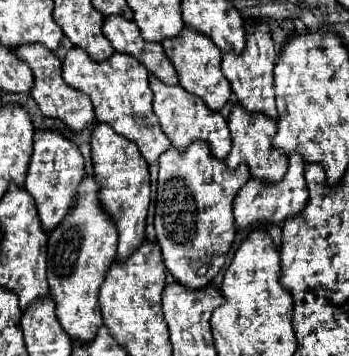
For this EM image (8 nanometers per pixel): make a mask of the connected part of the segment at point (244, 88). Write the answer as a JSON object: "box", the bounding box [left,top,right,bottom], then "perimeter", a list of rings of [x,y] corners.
{"box":[222,21,276,119],"perimeter":[[[246,21],[254,25],[254,31],[246,35],[246,45],[240,53],[224,53],[222,55],[222,73],[232,85],[232,91],[236,93],[240,105],[248,111],[266,113],[268,117],[276,119],[276,93],[274,93],[274,61],[276,61],[276,49],[270,35],[270,27],[264,21]]]}

